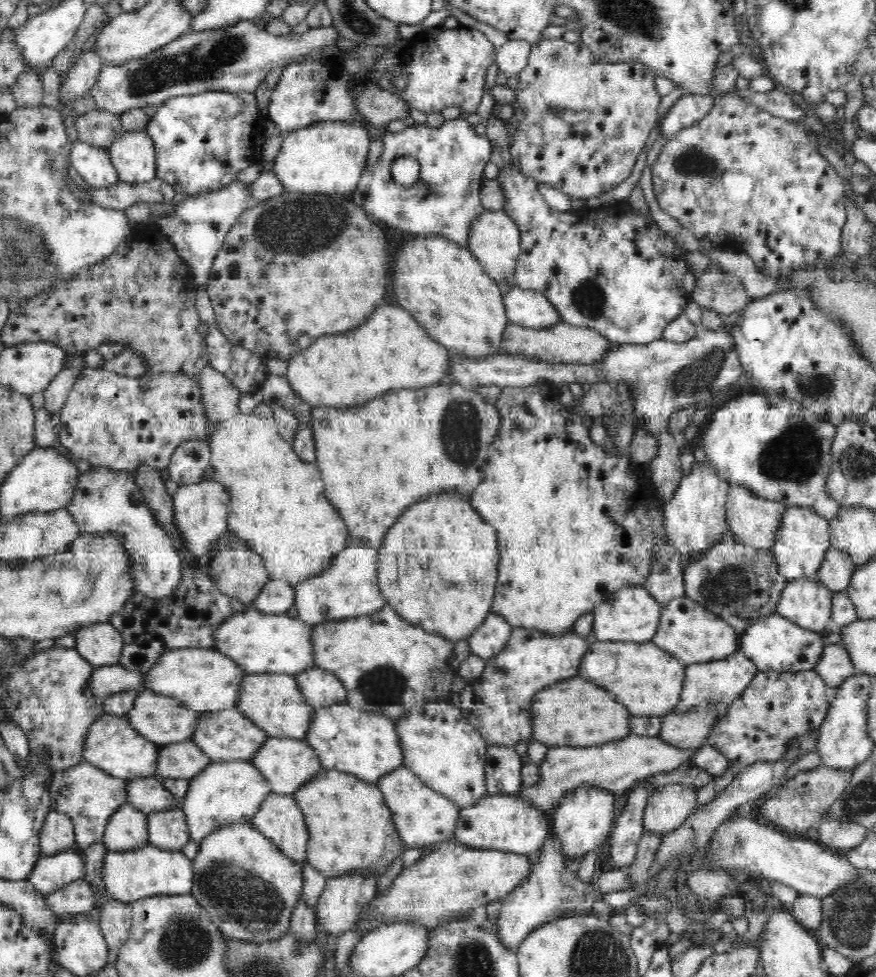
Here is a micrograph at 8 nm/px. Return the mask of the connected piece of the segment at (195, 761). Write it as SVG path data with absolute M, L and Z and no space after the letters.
M192 741L161 746L157 756L158 776L191 779L212 762Z

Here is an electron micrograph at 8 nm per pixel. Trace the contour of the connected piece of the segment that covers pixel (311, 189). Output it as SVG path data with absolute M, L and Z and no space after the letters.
M318 122L304 128L289 131L272 172L286 191L303 193L350 193L356 190L366 167L372 137L366 125L354 122Z

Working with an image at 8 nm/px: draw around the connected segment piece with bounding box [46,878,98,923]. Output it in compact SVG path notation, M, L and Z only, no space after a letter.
M84 878L64 885L60 890L46 895L50 911L57 916L59 923L63 919L71 919L75 914L93 910L98 894L94 893L92 885Z

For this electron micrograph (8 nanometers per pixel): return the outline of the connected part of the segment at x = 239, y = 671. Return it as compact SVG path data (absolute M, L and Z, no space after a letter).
M213 648L174 649L161 657L145 672L144 690L177 698L183 706L202 713L213 713L236 706L241 684L248 672L229 655Z

